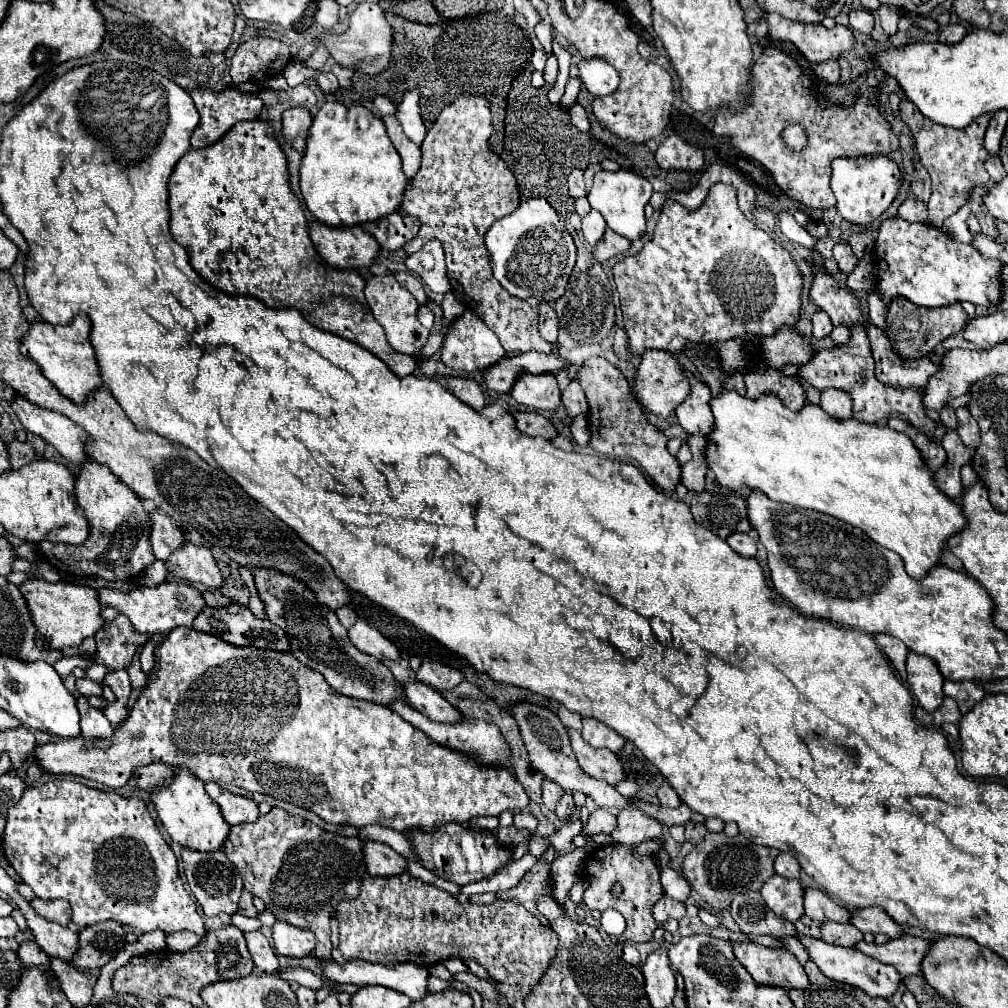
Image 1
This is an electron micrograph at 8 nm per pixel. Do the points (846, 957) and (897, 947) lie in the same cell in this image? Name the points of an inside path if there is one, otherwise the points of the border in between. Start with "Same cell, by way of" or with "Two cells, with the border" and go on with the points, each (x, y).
Two cells, with the border (854, 947), (857, 951), (862, 952), (862, 954), (866, 954), (866, 956), (871, 956), (884, 964), (894, 966), (902, 980)

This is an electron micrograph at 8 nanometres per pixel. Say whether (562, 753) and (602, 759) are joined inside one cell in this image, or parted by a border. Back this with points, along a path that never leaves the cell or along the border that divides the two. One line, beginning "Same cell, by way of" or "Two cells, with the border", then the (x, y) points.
Two cells, with the border (567, 729), (571, 747), (580, 768), (592, 778), (606, 781), (609, 785), (614, 785)

